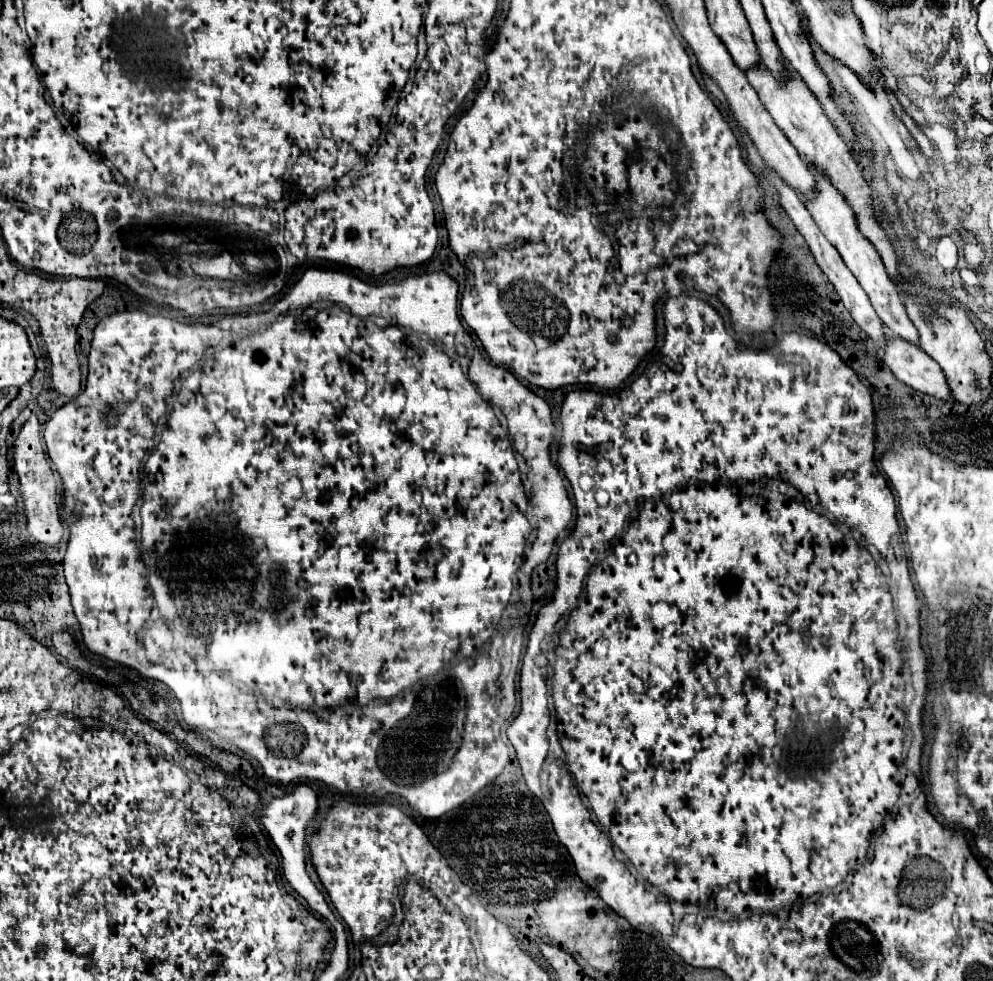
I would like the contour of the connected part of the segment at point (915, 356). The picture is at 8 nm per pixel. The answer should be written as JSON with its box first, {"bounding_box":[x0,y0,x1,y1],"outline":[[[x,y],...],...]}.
{"bounding_box":[882,336,952,402],"outline":[[[890,336],[882,362],[892,370],[892,374],[914,388],[916,392],[934,396],[938,400],[952,402],[952,390],[944,378],[944,372],[938,364],[918,346],[908,344],[902,338]]]}

